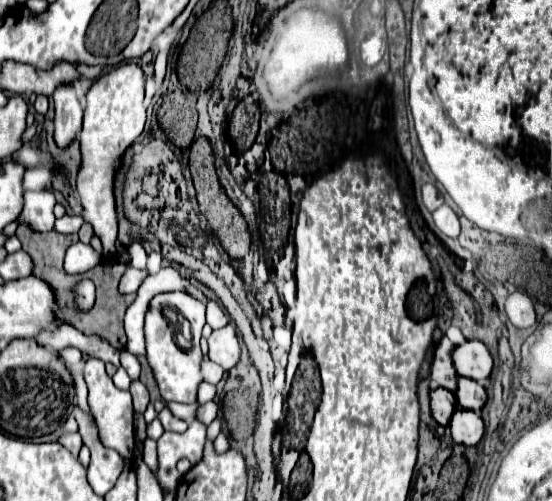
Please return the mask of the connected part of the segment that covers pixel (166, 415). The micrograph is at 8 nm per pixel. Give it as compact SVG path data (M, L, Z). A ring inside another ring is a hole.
M167 406L159 414L153 412L153 418L155 416L161 420L161 424L163 424L165 430L171 430L171 432L185 432L187 430L187 422L181 420L181 418L177 418L177 416L173 416L173 412Z

